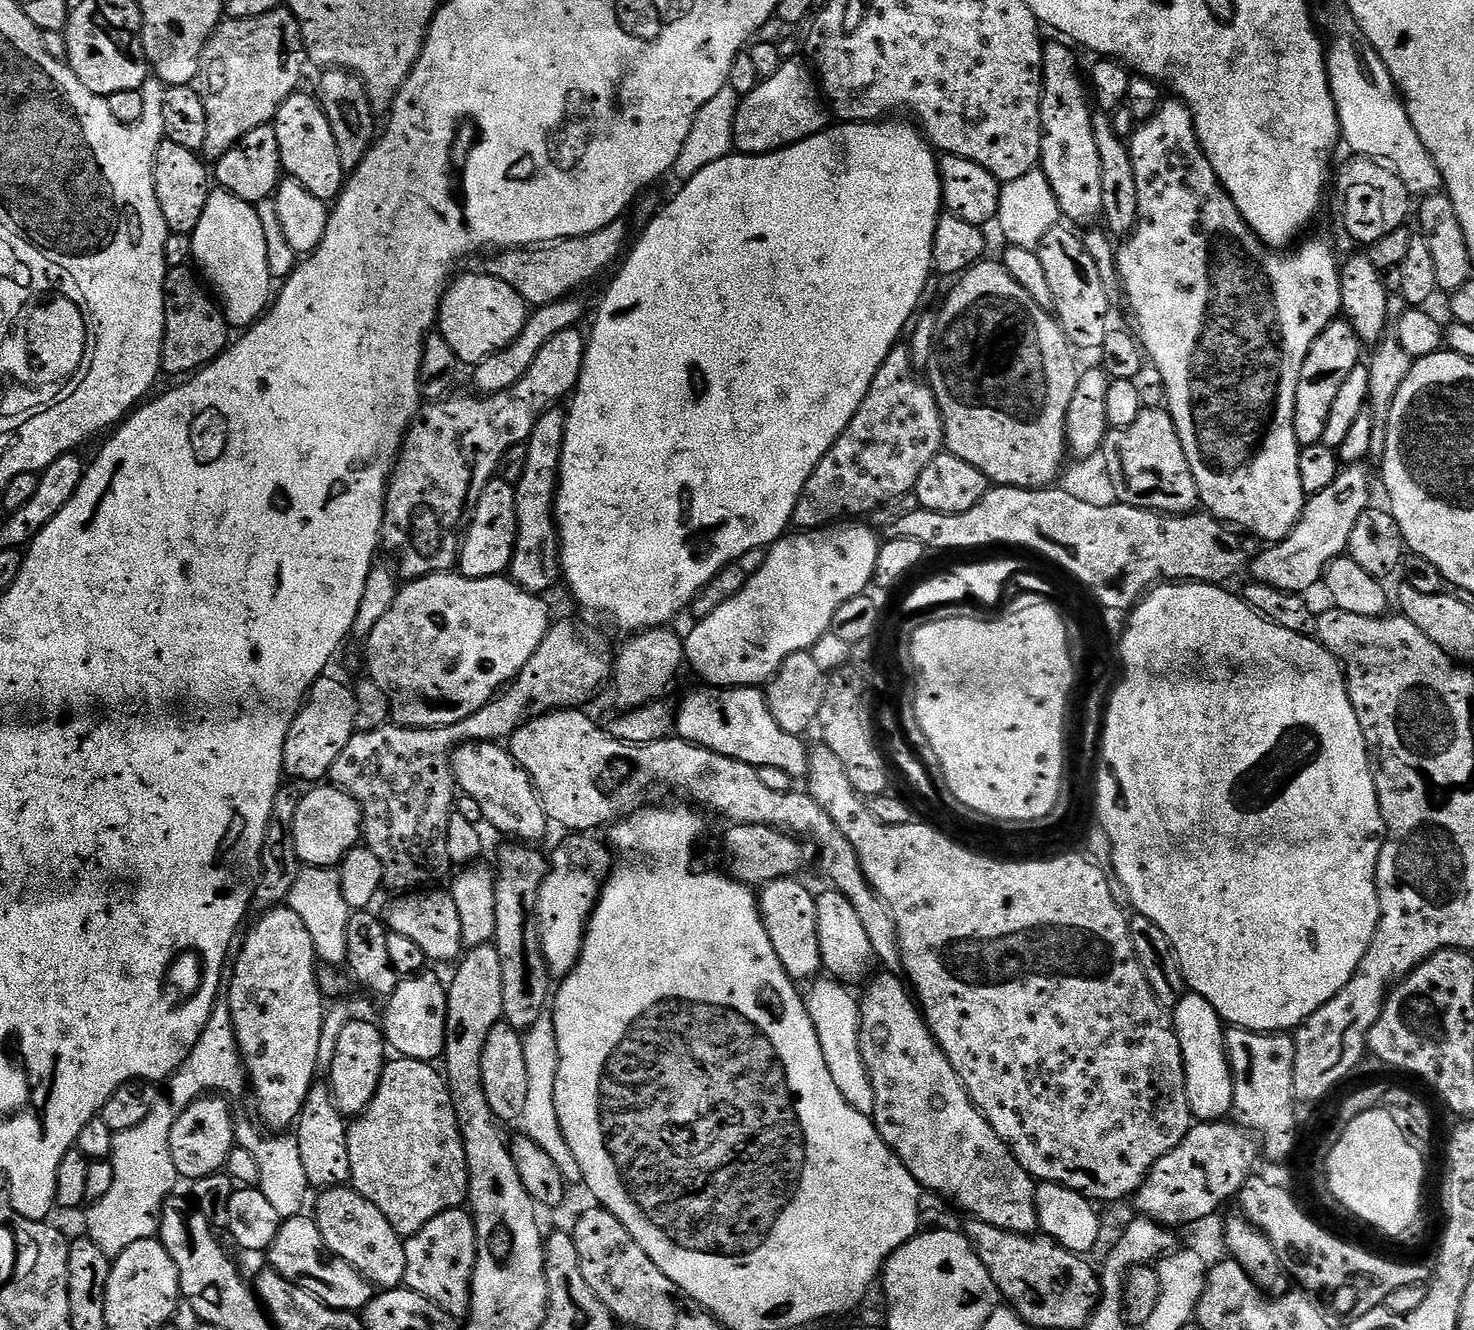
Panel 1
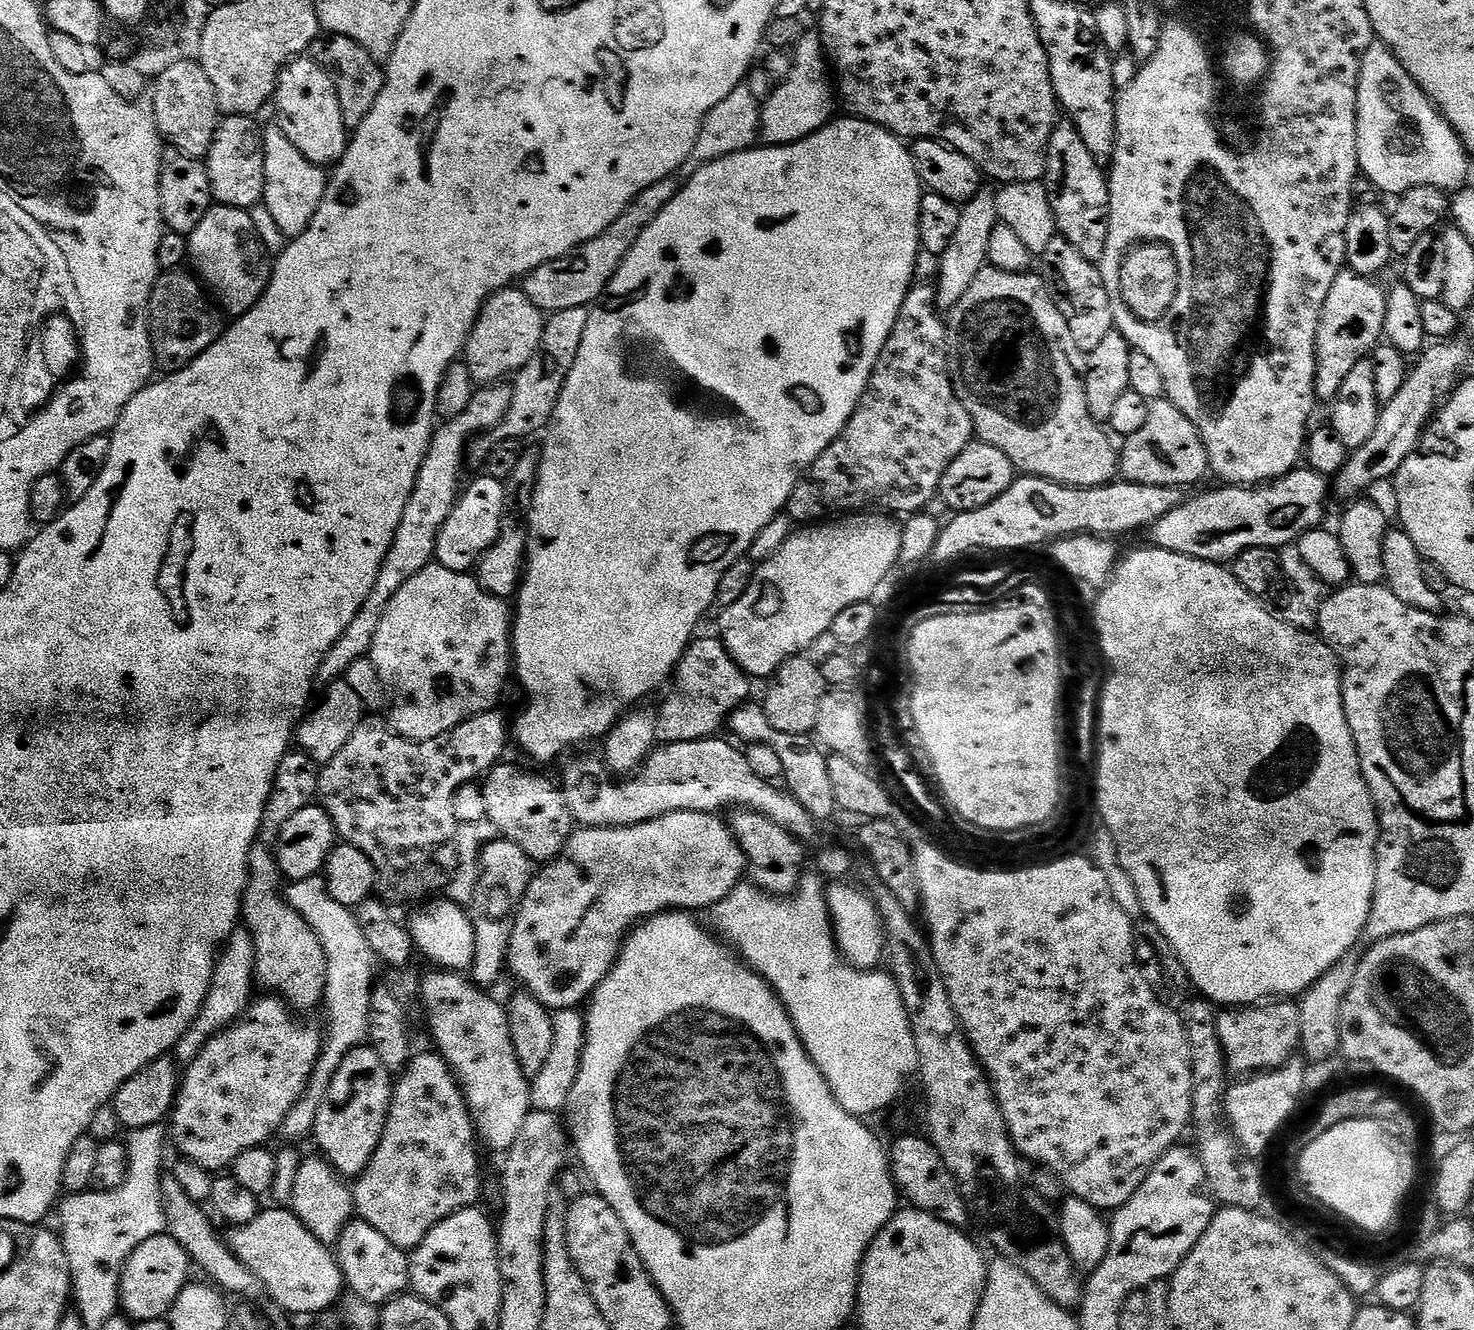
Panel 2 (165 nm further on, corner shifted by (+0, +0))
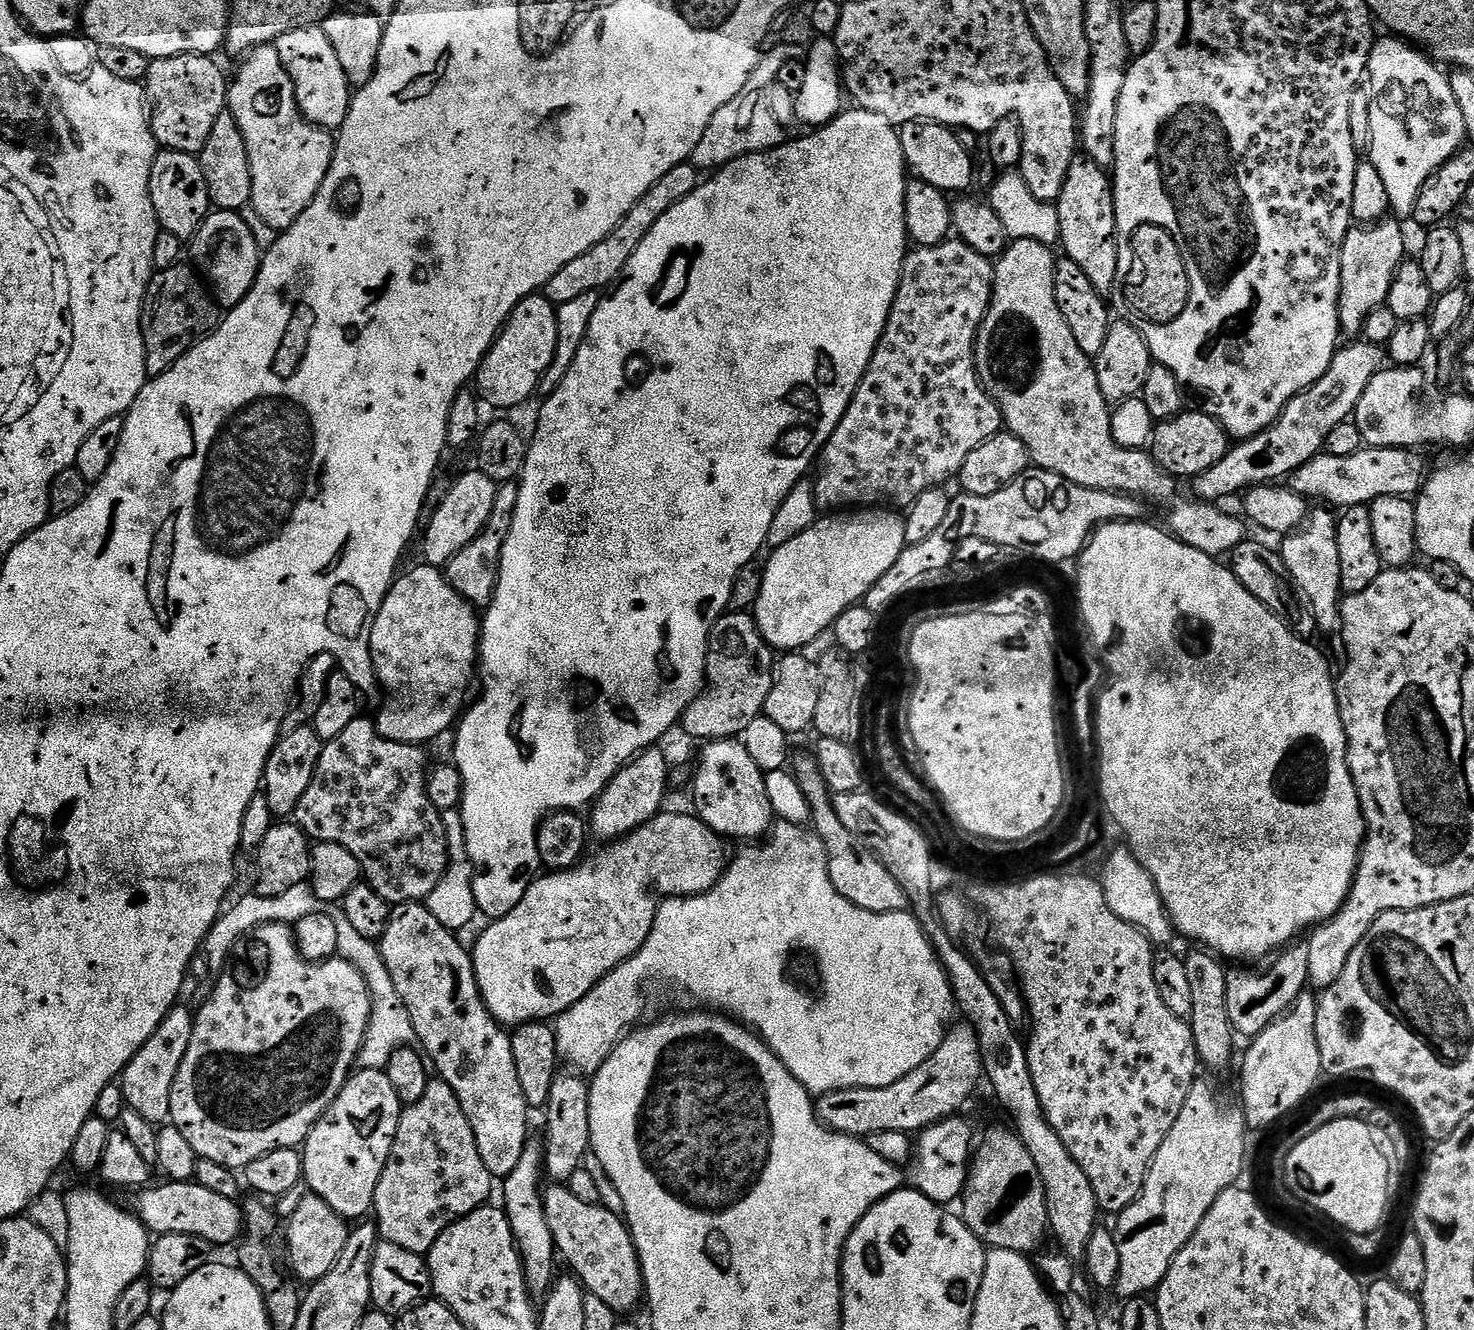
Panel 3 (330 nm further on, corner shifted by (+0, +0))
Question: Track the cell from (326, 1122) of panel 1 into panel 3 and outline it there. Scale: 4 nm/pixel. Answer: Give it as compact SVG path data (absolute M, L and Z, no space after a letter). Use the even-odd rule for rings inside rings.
M304 1194L297 1202L292 1217L286 1220L286 1256L290 1261L293 1277L300 1282L305 1280L305 1285L308 1286L326 1278L326 1274L334 1270L342 1249L346 1246L349 1231L349 1221L330 1210L330 1206L322 1202L322 1198Z

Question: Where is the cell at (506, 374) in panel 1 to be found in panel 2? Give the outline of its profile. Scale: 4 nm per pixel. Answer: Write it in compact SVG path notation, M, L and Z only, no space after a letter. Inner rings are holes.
M511 383L485 384L473 391L466 410L435 425L432 440L428 443L428 449L422 458L422 466L418 470L418 478L414 482L414 490L410 494L410 502L406 502L406 510L402 510L402 522L398 522L398 530L394 534L390 550L384 555L384 561L377 572L377 577L374 578L372 589L366 594L366 600L362 602L358 614L354 614L354 622L350 622L350 626L346 626L338 642L334 642L330 650L326 650L320 669L316 672L317 681L321 685L327 686L335 680L344 678L354 662L371 653L378 622L382 622L382 614L386 606L390 606L394 594L398 594L398 590L402 590L402 586L406 586L406 582L410 582L414 574L418 574L433 563L438 534L462 491L460 471L464 468L464 452L466 456L468 436L475 437L496 428L498 422L502 422L506 410L510 410L511 397Z

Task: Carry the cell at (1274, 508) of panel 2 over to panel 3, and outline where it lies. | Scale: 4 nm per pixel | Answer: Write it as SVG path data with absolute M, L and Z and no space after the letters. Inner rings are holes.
M1361 446L1354 454L1342 454L1341 456L1321 454L1310 462L1306 462L1306 466L1302 466L1292 473L1290 487L1299 496L1312 502L1323 502L1336 510L1353 508L1359 504L1371 505L1372 501L1378 498L1390 498L1391 496L1412 498L1423 488L1426 479L1426 467L1424 468L1424 460L1419 454L1419 451L1408 448L1372 448L1367 446Z

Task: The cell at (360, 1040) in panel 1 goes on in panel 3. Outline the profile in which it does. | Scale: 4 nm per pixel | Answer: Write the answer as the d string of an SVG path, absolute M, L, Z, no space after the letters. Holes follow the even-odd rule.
M353 1071L302 1145L303 1183L306 1188L308 1184L307 1191L322 1198L330 1210L349 1222L367 1217L364 1215L372 1212L378 1178L382 1178L394 1146L401 1111L400 1099L394 1094L394 1086L390 1086L387 1071Z

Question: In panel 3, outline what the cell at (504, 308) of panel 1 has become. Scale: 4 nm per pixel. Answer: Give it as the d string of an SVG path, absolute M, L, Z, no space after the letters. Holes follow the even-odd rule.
M543 294L527 296L525 300L518 302L518 306L514 306L514 310L508 316L508 321L497 334L492 348L484 355L480 369L476 371L474 377L475 391L487 407L489 404L492 408L516 408L519 404L526 403L532 395L537 395L544 372L554 362L554 350L558 344L556 310L557 305L551 304L547 296Z

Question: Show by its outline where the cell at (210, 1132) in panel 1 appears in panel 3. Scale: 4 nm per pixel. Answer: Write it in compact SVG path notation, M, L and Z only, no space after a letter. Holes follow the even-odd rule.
M285 923L262 924L250 930L234 945L224 971L215 979L216 985L213 986L208 1001L201 1006L200 1013L195 1013L190 1046L182 1058L182 1066L178 1066L178 1078L174 1078L174 1086L170 1090L170 1124L171 1127L182 1130L186 1142L194 1146L199 1159L218 1162L218 1166L233 1170L242 1170L247 1164L254 1162L254 1158L270 1154L270 1150L300 1148L303 1145L310 1130L332 1105L334 1098L354 1071L356 1055L366 1038L366 1026L370 1022L372 995L368 992L364 975L348 960L307 960L296 949L293 929Z

